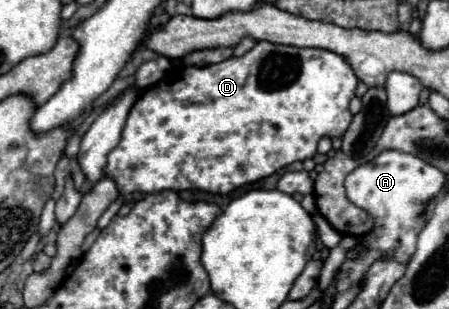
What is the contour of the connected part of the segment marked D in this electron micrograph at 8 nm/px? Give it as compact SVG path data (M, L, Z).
M267 40L257 42L243 56L231 56L219 64L209 64L209 66L201 66L201 68L199 66L185 66L181 72L181 78L177 78L171 84L157 84L157 86L147 88L139 96L139 102L133 104L127 124L121 134L121 142L107 156L105 176L117 184L121 194L131 194L131 192L151 194L151 192L161 192L161 190L177 190L177 192L179 190L205 190L205 192L213 192L213 194L229 194L231 190L251 184L251 182L257 182L261 178L267 178L293 162L303 162L307 158L313 158L319 138L323 138L323 136L341 138L353 118L353 114L349 112L349 100L355 96L357 82L359 80L357 80L355 72L351 70L347 60L339 54L333 54L333 52L321 50L321 48L283 46L283 44L273 44Z

